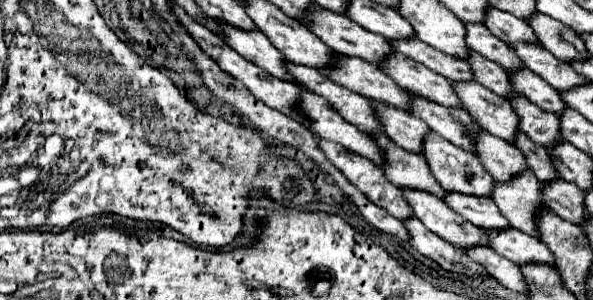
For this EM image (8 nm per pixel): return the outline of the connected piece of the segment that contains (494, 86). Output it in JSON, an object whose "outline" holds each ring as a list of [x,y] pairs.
{"outline":[[[477,52],[469,54],[467,62],[469,62],[469,66],[473,68],[475,80],[477,80],[479,84],[483,84],[485,88],[489,88],[491,92],[495,92],[497,96],[509,98],[509,94],[517,94],[517,92],[513,90],[509,72],[507,72],[505,68],[501,68],[501,66],[497,66],[495,62],[483,58],[483,56],[477,54]]]}

